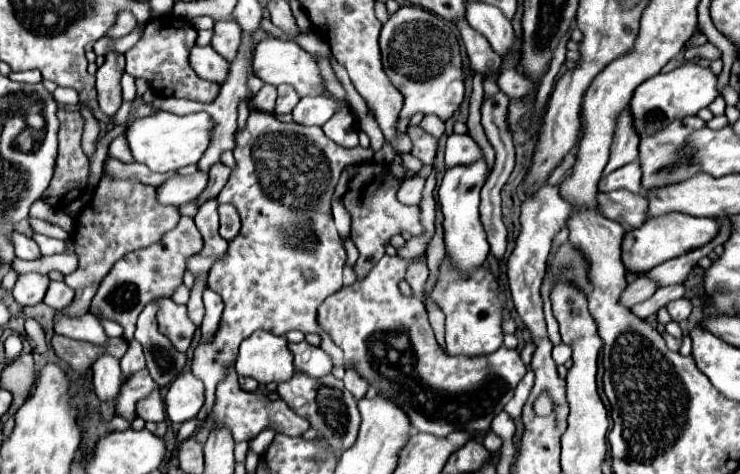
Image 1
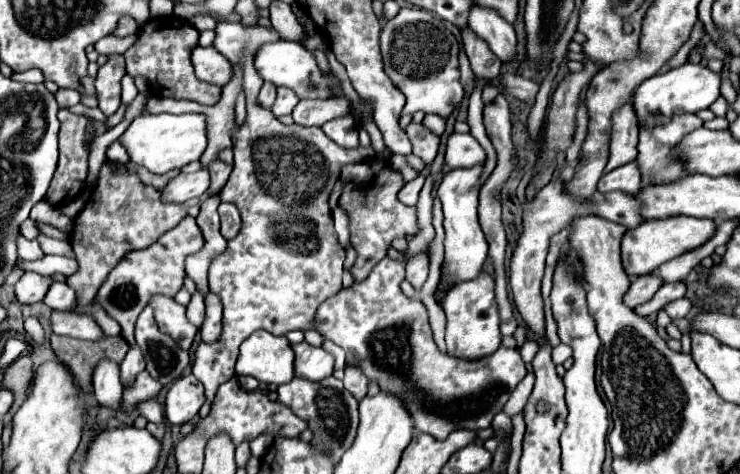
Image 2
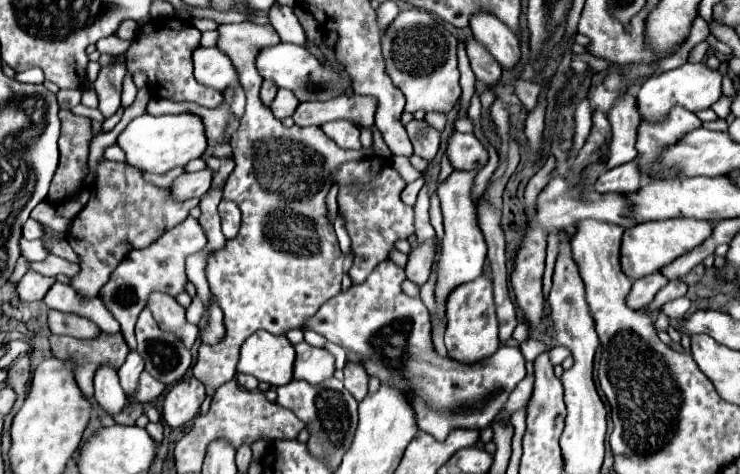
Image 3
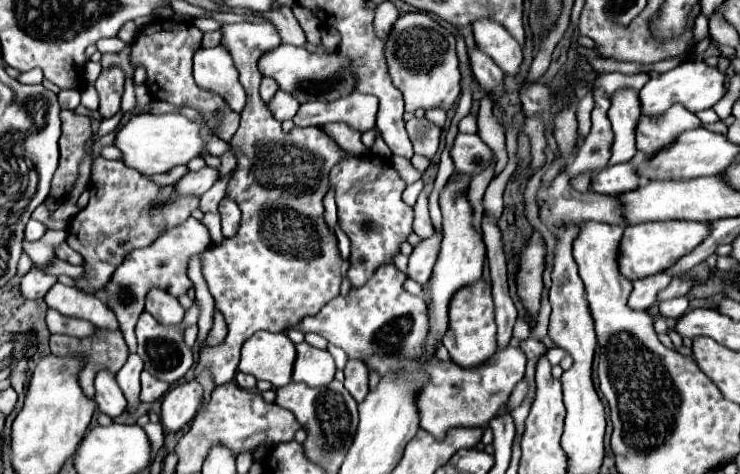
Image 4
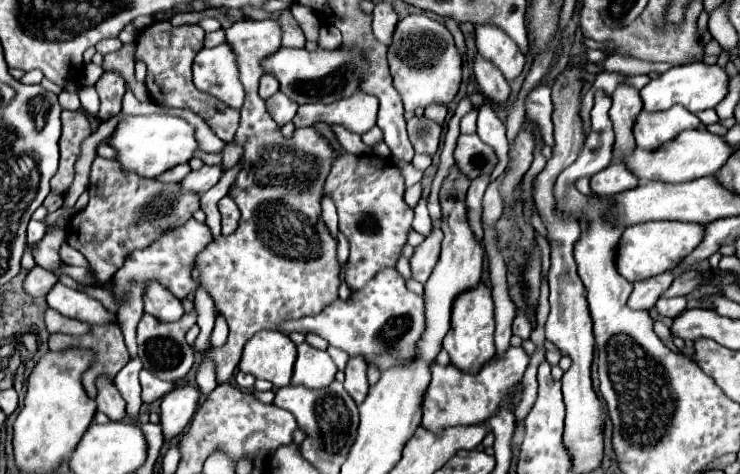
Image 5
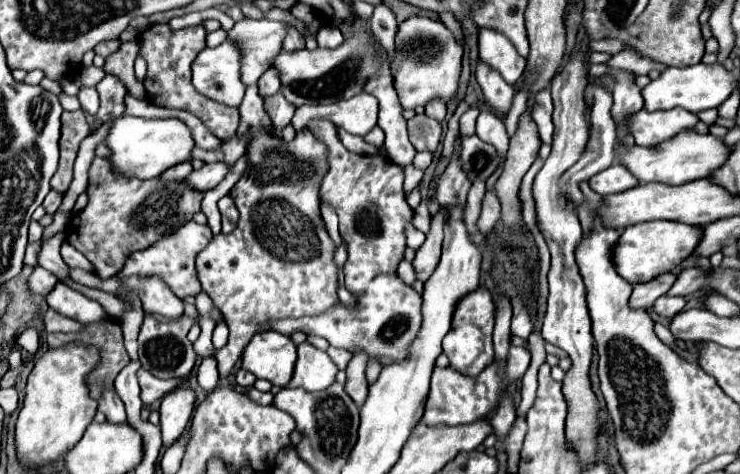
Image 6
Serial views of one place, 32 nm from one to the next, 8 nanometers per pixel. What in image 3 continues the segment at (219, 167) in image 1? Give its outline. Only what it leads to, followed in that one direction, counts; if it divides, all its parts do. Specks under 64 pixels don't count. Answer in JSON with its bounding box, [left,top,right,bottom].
[206,158,234,186]

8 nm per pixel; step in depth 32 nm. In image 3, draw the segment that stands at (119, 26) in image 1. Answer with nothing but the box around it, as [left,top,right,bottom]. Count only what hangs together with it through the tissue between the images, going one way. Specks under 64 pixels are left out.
[116,20,138,39]

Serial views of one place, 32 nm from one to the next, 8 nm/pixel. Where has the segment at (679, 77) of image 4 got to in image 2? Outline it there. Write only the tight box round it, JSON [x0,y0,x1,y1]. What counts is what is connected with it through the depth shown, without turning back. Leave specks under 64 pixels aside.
[634,62,720,126]

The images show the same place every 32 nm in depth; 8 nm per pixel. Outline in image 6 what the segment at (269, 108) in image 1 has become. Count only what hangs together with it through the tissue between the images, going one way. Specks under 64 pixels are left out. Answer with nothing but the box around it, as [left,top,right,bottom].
[258,68,280,98]

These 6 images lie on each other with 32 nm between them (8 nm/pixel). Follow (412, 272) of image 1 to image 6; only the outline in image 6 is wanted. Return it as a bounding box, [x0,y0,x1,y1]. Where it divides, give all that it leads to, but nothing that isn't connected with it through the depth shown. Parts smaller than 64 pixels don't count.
[412,208,448,282]

